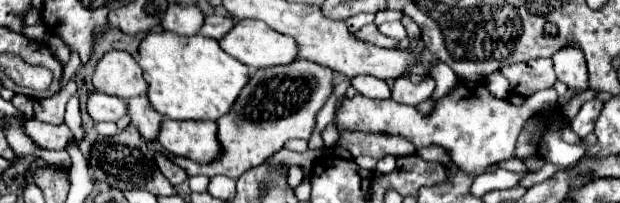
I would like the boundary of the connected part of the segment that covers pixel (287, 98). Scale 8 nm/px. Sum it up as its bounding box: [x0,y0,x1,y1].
[148,59,336,179]

